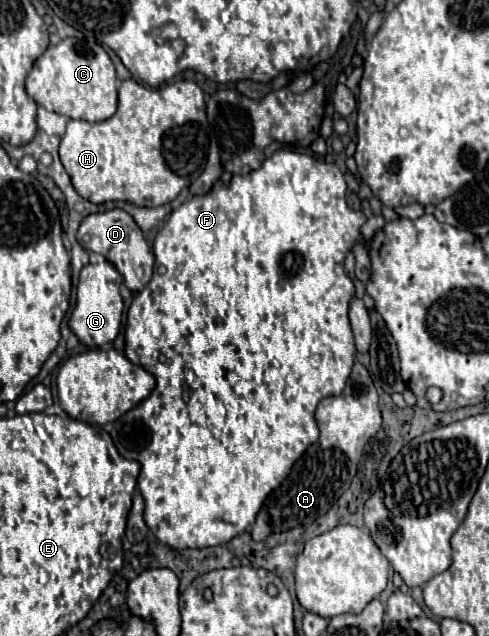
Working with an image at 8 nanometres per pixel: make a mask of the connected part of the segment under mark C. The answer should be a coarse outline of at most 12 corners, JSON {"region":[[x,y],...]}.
{"region":[[49,46],[25,82],[43,108],[101,122],[117,110],[109,54]]}

